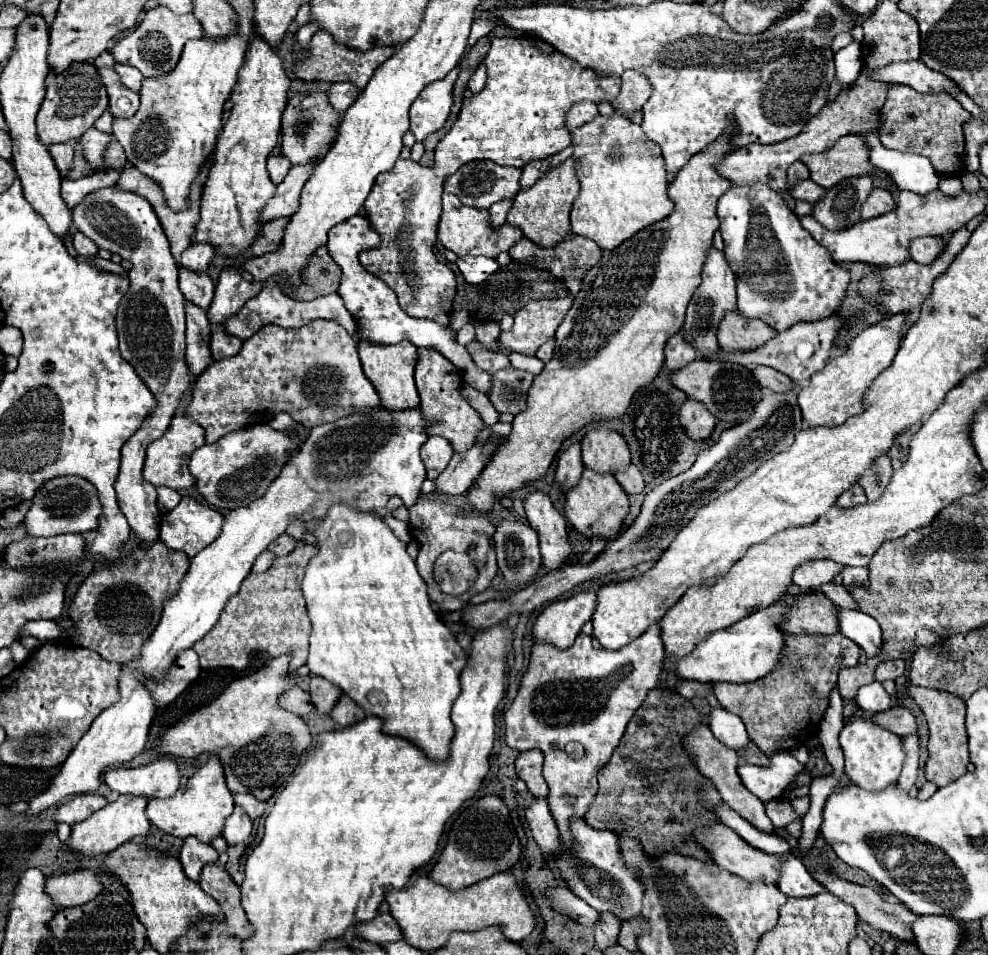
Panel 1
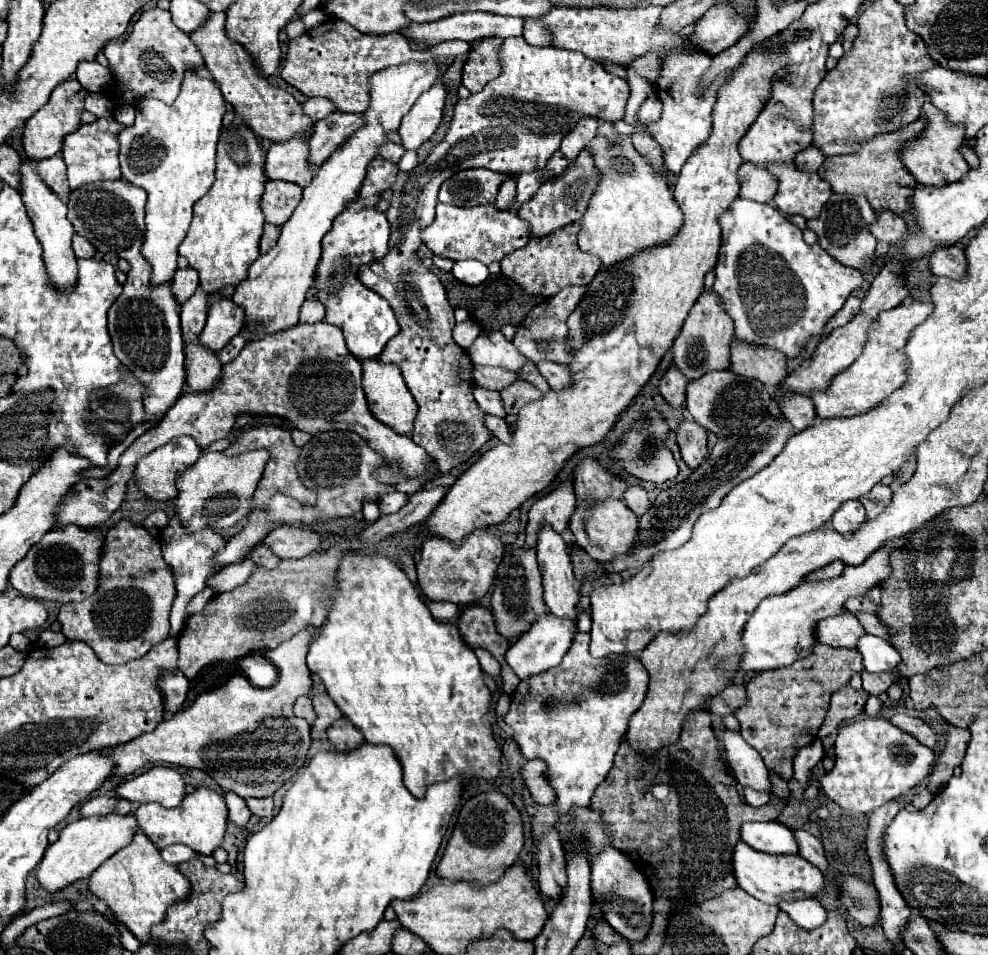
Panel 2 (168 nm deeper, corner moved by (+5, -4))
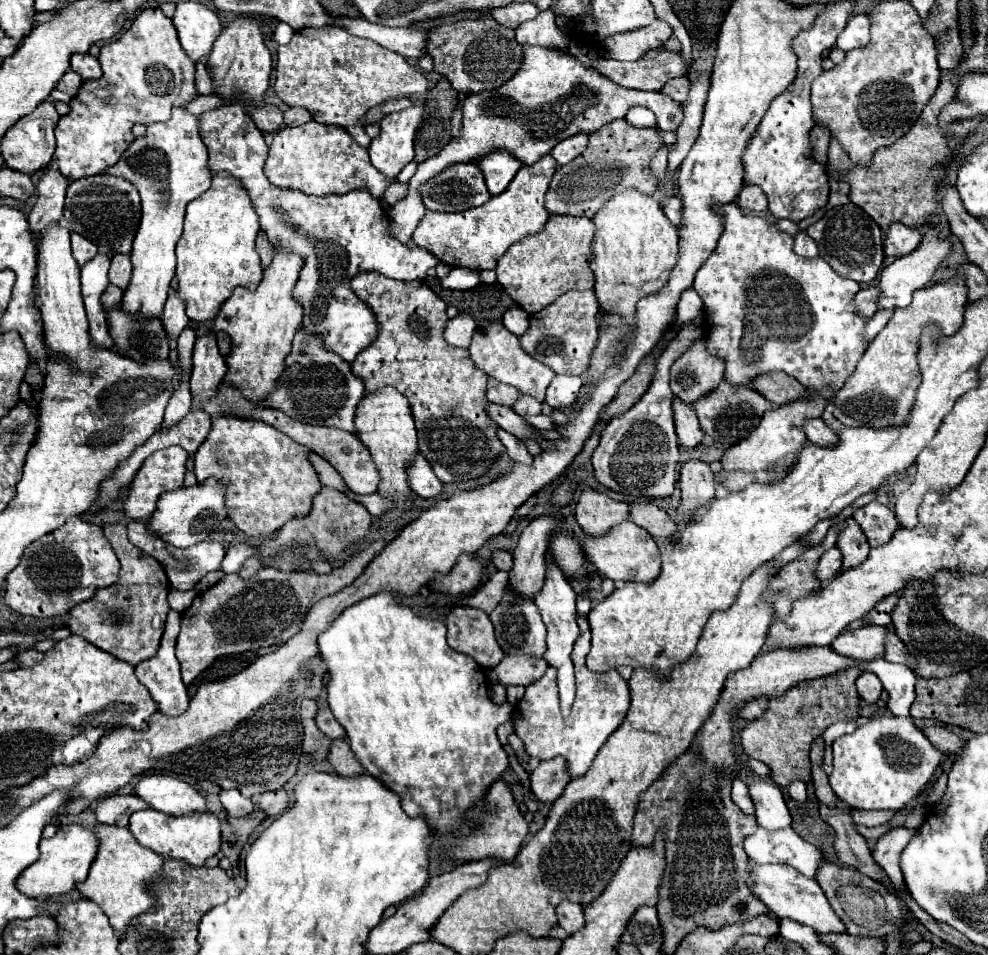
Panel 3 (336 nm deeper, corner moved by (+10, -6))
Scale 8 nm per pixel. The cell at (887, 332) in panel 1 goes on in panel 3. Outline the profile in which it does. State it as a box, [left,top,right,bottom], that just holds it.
[834,276,968,428]

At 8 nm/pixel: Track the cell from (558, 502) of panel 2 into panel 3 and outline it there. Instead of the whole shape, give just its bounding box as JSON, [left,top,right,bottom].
[508,516,556,596]

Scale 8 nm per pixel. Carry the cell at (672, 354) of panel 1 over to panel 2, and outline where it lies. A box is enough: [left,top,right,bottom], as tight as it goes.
[659,366,687,406]

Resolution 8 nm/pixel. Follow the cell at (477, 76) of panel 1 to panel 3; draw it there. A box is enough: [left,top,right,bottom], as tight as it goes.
[426,8,524,94]

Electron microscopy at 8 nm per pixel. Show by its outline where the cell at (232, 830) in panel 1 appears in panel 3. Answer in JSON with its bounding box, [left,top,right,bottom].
[220,790,252,816]

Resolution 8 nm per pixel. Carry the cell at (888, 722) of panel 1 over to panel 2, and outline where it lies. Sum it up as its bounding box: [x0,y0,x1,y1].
[891,714,937,748]

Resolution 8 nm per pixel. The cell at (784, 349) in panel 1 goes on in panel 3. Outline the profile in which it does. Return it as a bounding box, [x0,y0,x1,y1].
[856,286,880,316]

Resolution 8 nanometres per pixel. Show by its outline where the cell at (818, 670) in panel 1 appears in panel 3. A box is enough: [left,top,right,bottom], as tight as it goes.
[740,668,860,786]

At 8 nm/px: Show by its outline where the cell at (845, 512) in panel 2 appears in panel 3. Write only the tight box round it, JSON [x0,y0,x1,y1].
[836,518,870,570]

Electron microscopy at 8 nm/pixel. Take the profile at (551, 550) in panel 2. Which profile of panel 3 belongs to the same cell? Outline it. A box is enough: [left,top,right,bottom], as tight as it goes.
[536,562,580,718]

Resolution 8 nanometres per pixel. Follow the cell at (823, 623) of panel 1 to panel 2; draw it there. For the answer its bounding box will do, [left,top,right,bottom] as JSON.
[815,612,865,648]

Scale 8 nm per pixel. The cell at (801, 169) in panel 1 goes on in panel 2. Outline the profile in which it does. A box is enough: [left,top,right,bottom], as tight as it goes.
[795,148,825,172]

